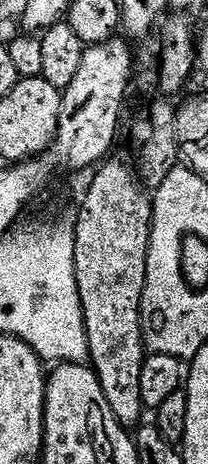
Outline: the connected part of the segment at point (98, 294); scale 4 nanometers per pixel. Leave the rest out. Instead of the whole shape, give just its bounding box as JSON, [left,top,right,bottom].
[75,161,154,428]

